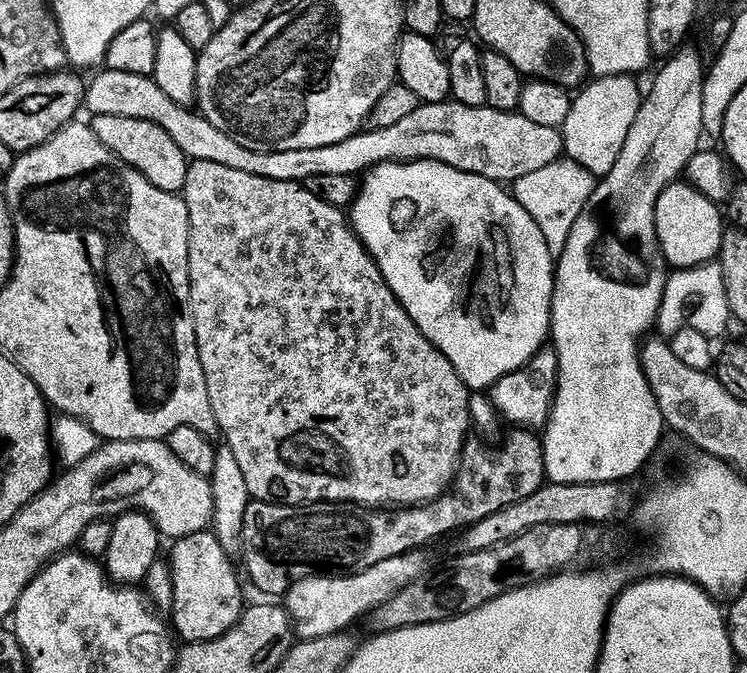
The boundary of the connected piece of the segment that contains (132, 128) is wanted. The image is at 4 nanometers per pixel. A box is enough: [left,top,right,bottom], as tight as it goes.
[90,114,190,193]

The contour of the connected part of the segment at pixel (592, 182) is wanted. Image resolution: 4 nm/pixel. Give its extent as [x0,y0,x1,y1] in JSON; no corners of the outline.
[510,158,598,248]

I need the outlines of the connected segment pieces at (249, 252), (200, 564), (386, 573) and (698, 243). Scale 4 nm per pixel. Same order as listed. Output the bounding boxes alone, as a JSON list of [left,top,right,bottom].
[[188,173,470,506],[170,530,246,642],[283,550,424,640],[654,182,726,269]]

